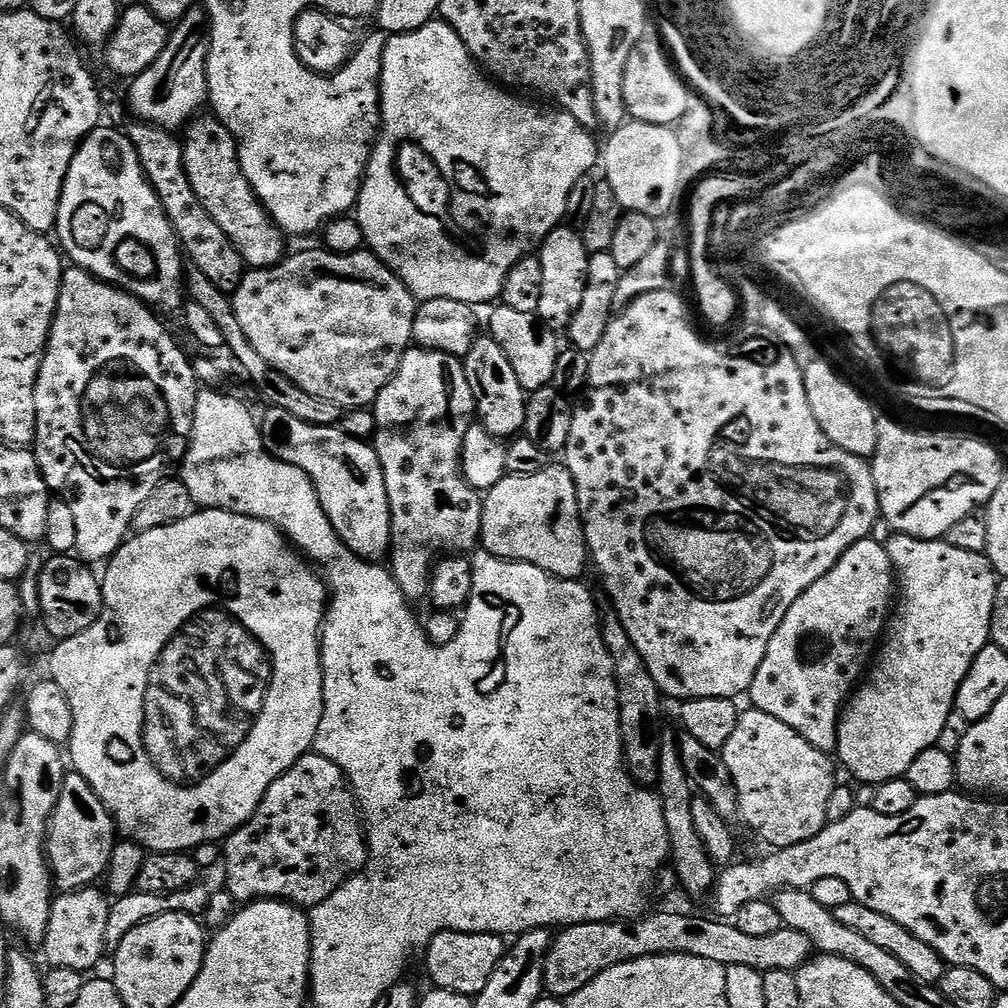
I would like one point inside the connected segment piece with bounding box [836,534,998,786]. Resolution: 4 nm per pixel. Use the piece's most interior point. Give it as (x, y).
(946, 596)

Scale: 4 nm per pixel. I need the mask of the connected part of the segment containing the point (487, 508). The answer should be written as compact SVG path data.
M549 466L538 470L538 474L506 475L498 486L494 486L483 497L482 530L480 544L483 551L503 560L517 560L538 566L559 580L580 580L584 567L589 567L590 553L584 537L584 523L580 521L578 494L574 478L570 478L567 468Z

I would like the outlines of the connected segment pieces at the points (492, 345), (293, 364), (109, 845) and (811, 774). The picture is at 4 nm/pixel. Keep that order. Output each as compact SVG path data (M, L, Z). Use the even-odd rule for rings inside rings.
M490 334L477 335L470 350L462 358L462 363L466 382L470 382L470 390L474 394L478 423L497 440L507 441L523 433L528 396L522 382L518 382L518 374L514 374L514 366L510 366L510 358L506 358L502 346L498 346Z
M323 251L296 252L293 256L291 253L273 268L253 268L245 271L242 282L230 296L234 306L234 314L242 326L242 331L246 333L246 338L250 338L250 346L254 346L254 350L258 350L258 354L262 354L262 358L266 358L266 362L270 362L273 372L280 372L286 378L290 378L290 382L302 386L302 390L306 390L306 394L314 394L317 402L337 404L338 407L345 410L368 408L375 405L378 394L382 394L384 387L392 381L394 374L400 369L402 358L408 353L409 348L413 347L412 335L414 334L414 318L418 301L400 281L399 276L395 276L380 259L372 255L371 251Z
M69 771L62 782L58 806L48 820L46 851L55 887L66 893L95 885L96 879L99 881L105 875L117 841L118 829L102 798L94 794L90 782L86 782L82 774Z
M749 707L741 711L738 726L734 734L730 734L730 742L722 750L722 759L729 768L730 778L736 786L738 812L744 820L773 849L789 848L798 842L806 842L818 835L829 823L826 814L826 802L830 802L830 794L834 787L832 781L832 764L827 755L819 752L798 730L786 726L786 722L778 722L774 714L766 714L762 710Z

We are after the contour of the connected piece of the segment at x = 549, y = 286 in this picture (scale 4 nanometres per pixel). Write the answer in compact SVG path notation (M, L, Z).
M561 226L542 241L538 255L542 262L542 302L538 302L536 315L553 330L567 329L586 290L586 270L590 255L588 247L584 244L583 235L575 227Z

